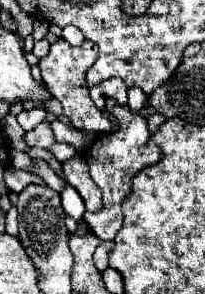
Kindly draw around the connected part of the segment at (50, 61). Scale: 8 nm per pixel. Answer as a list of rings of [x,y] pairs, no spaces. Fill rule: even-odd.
[[[59,39],[57,43],[51,45],[49,55],[39,61],[39,69],[41,69],[43,85],[63,105],[63,115],[69,119],[69,123],[75,129],[107,133],[113,129],[113,123],[95,107],[95,103],[89,97],[89,87],[85,83],[87,67],[91,67],[95,61],[97,61],[97,47],[93,41],[83,41],[79,47],[73,47],[67,41]]]

